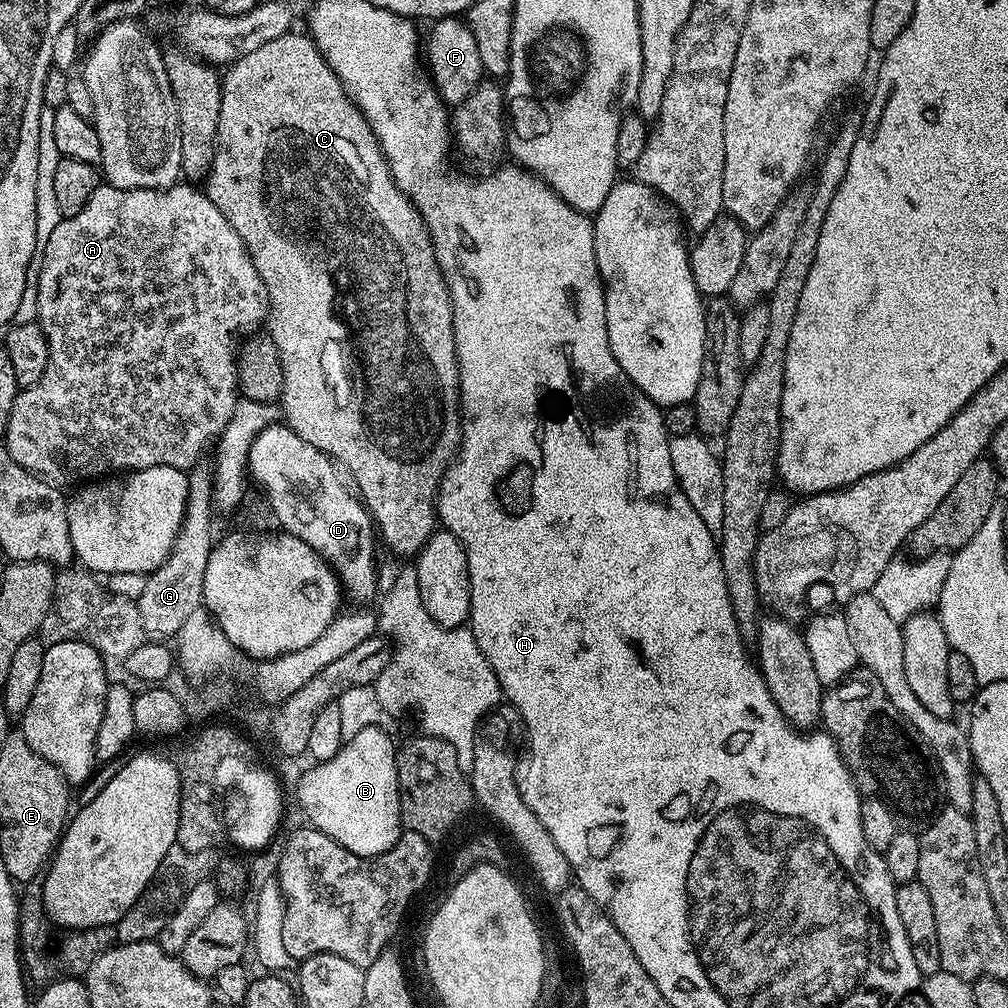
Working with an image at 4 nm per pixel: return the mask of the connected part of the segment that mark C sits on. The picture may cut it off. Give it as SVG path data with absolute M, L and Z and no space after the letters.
M293 30L282 34L266 42L266 46L258 46L258 50L250 50L250 54L239 56L227 65L220 85L222 110L218 114L216 153L214 162L208 167L206 191L210 202L222 210L226 222L230 222L238 238L242 238L254 262L254 270L258 270L258 278L262 278L268 295L266 332L272 337L281 360L282 388L278 404L282 409L283 423L291 432L298 434L302 442L310 442L310 446L325 452L347 473L350 480L352 475L351 483L372 515L383 547L385 544L396 556L416 558L437 531L436 498L440 479L462 444L460 371L454 342L452 299L422 214L412 205L408 196L398 190L392 171L388 169L388 160L382 154L372 127L360 113L360 107L349 98L347 90L331 66L324 61L324 55L311 36L300 32Z

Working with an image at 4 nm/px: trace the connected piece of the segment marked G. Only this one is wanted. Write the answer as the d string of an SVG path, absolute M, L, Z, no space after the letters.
M204 466L194 468L188 475L187 509L178 538L174 538L172 553L157 572L151 573L140 592L138 603L145 633L152 638L172 638L195 610L203 605L206 565L212 553L212 516L214 493L211 471Z

